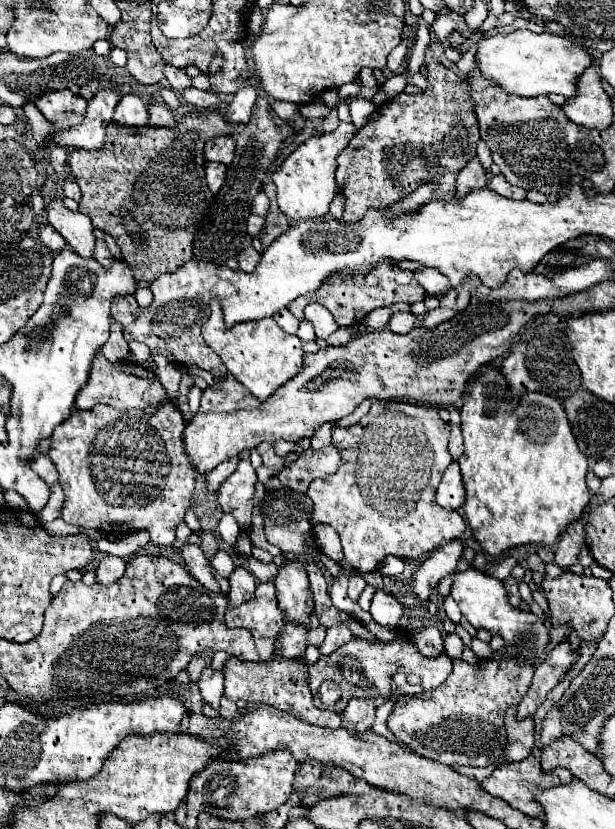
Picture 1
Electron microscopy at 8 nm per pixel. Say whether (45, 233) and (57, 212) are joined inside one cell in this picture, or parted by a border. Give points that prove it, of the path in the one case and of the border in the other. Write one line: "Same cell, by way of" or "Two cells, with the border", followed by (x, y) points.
Two cells, with the border (48, 224), (50, 226), (53, 226), (66, 239), (68, 246)

